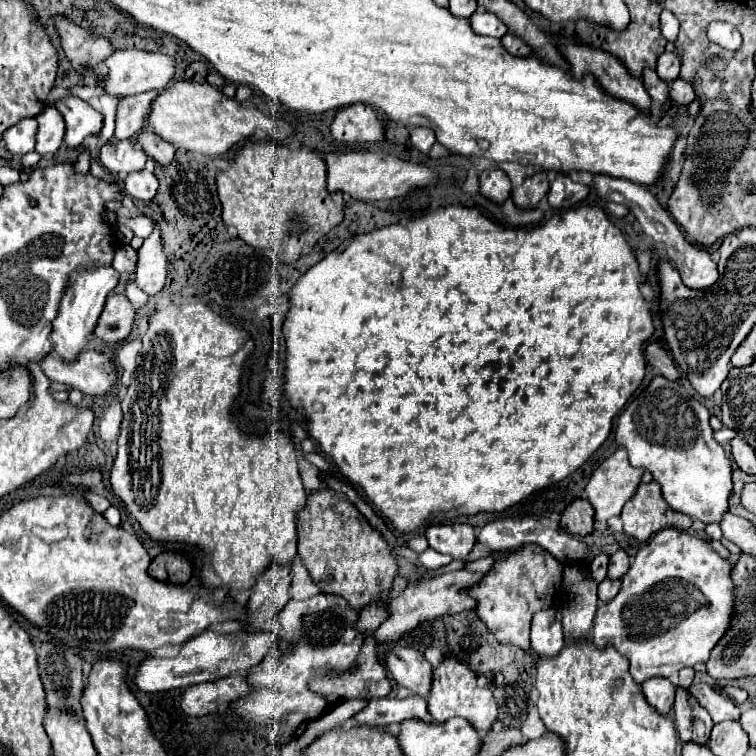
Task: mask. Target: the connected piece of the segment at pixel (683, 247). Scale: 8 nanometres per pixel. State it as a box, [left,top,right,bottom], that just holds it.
[594,176,718,290]

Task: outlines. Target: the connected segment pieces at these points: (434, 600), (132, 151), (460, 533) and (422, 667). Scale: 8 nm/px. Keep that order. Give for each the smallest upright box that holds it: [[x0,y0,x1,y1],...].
[[374,568,484,644],[100,138,148,176],[426,524,474,558],[386,646,432,698]]

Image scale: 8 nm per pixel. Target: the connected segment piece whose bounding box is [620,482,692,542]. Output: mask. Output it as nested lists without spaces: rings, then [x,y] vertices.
[[[656,482],[640,484],[632,500],[626,502],[622,514],[624,532],[640,542],[646,542],[656,532],[672,526],[678,530],[688,530],[692,526],[692,518],[672,510],[660,492]]]

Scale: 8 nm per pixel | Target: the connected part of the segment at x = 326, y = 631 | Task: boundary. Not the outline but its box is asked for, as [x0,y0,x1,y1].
[232,594,362,738]

